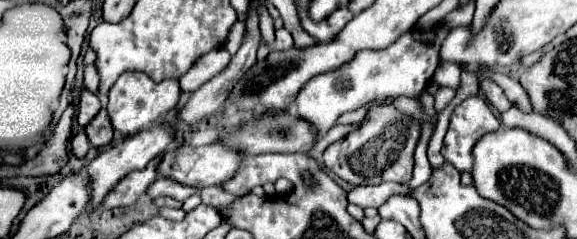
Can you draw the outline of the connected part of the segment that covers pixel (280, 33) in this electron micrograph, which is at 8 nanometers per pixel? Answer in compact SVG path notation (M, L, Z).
M282 27L282 29L276 29L276 41L274 41L274 49L288 49L292 47L294 41L292 41L292 35Z

